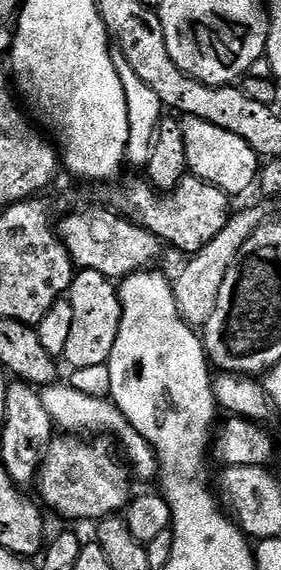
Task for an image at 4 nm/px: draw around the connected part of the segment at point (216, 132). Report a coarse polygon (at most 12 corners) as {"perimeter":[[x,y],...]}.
{"perimeter":[[182,121],[186,167],[222,192],[243,192],[261,158],[245,138]]}

